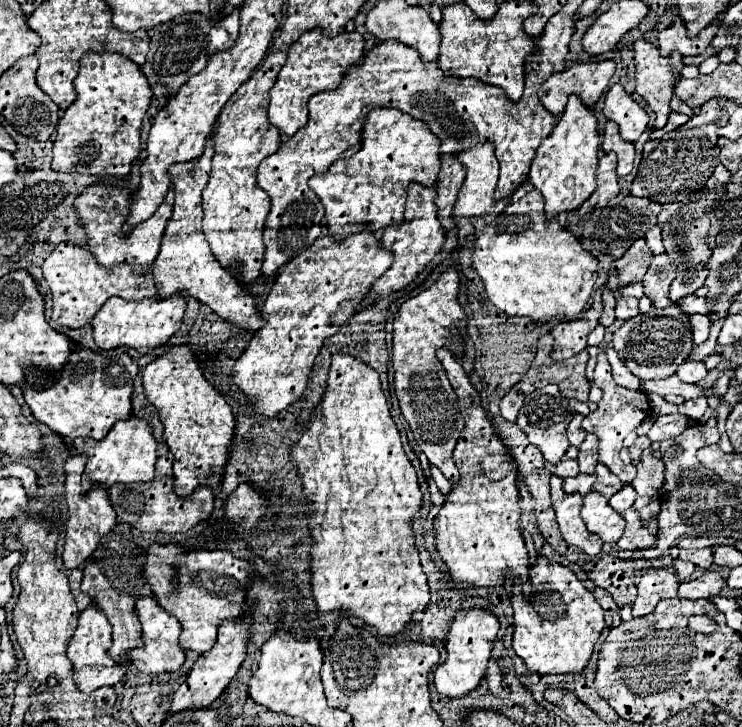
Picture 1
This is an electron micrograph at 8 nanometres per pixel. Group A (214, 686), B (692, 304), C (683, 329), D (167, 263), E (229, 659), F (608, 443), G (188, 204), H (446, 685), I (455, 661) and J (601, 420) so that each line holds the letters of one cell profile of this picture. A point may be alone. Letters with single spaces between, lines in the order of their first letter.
A E
B
C
D G
F J
H I

